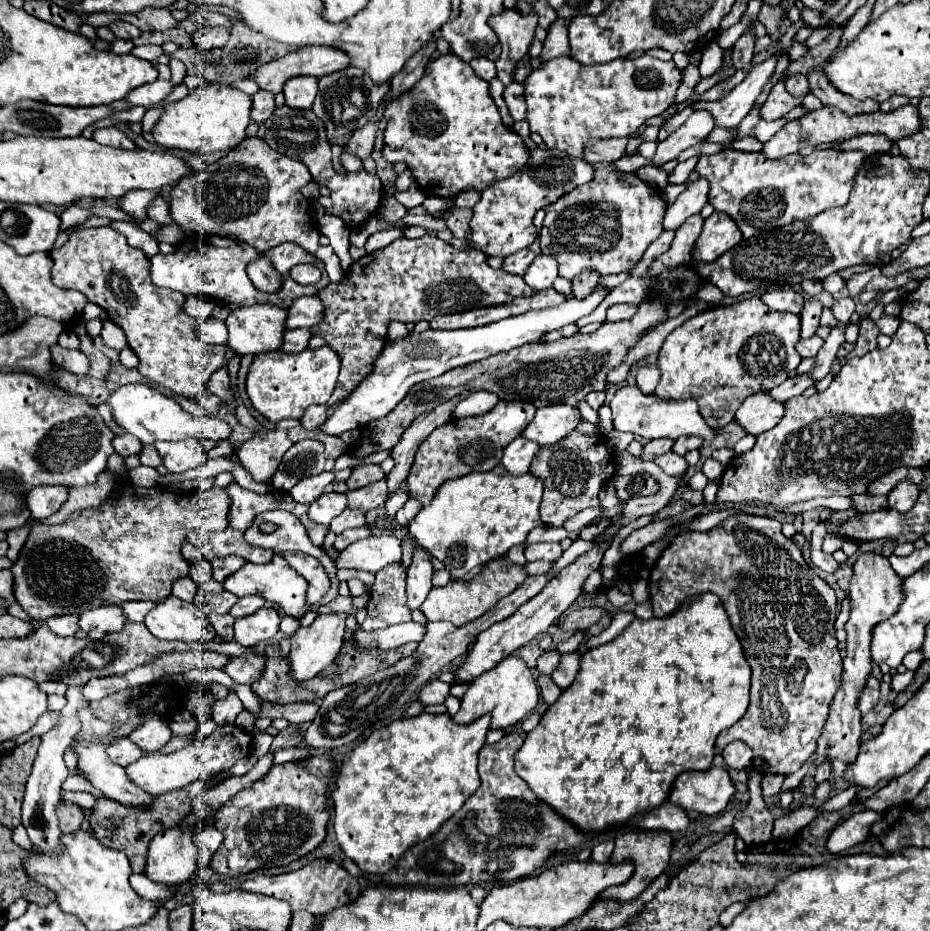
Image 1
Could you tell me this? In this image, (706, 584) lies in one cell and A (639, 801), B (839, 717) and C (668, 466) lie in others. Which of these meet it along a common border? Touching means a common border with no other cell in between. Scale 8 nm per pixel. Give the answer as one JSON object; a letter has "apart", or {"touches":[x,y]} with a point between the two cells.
{"A":{"touches":[739,642]},"B":{"touches":[828,709]},"C":"apart"}

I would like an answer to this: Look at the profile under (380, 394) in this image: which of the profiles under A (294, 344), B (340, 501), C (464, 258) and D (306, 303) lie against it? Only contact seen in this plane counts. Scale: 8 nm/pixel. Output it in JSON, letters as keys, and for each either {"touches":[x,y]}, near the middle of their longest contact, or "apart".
{"A":"apart","B":"apart","C":{"touches":[369,371]},"D":"apart"}

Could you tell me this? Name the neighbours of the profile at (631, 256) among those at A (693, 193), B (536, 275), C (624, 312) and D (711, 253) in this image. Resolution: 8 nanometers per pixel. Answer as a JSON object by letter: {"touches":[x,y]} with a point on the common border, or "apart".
{"A":{"touches":[663,217]},"B":{"touches":[555,260]},"C":"apart","D":"apart"}

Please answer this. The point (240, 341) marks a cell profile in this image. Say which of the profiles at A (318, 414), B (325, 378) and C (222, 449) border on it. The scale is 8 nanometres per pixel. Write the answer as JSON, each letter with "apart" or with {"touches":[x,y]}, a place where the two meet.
{"A":"apart","B":{"touches":[267,351]},"C":"apart"}

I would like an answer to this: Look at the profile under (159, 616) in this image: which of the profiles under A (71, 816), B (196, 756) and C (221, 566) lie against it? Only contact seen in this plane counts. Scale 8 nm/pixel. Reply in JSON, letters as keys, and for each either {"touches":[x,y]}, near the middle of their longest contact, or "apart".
{"A":"apart","B":"apart","C":"apart"}

